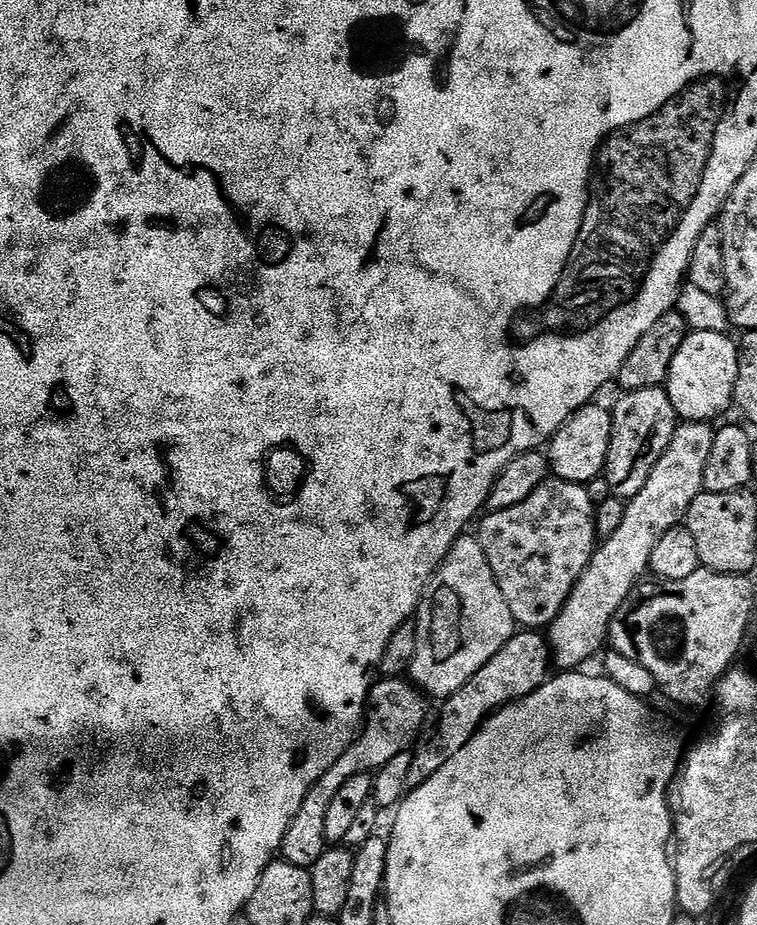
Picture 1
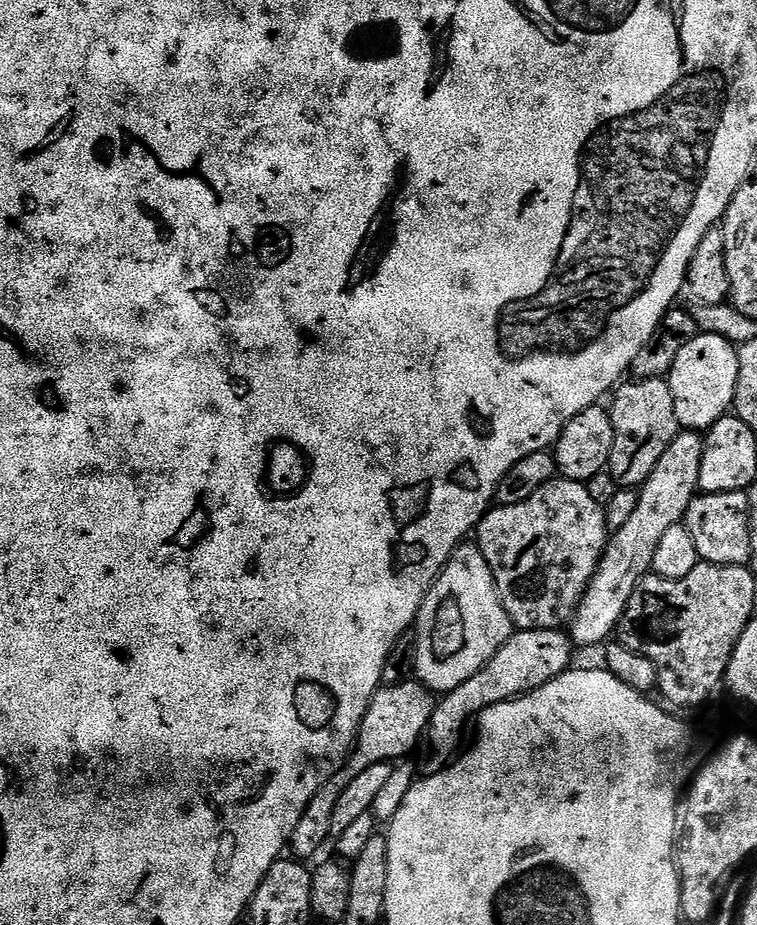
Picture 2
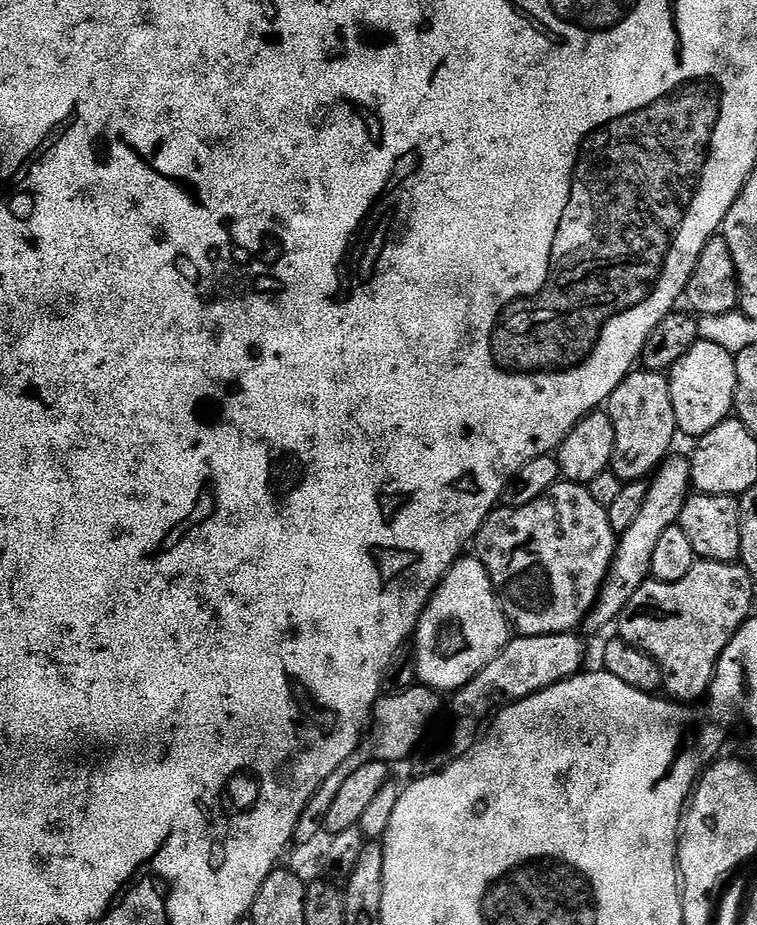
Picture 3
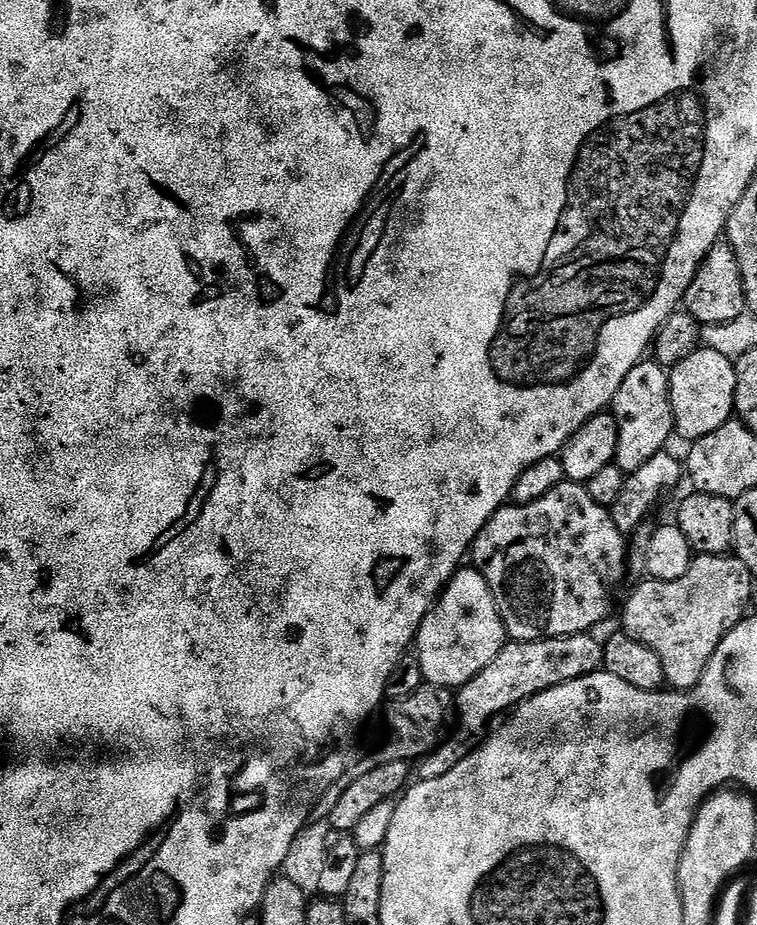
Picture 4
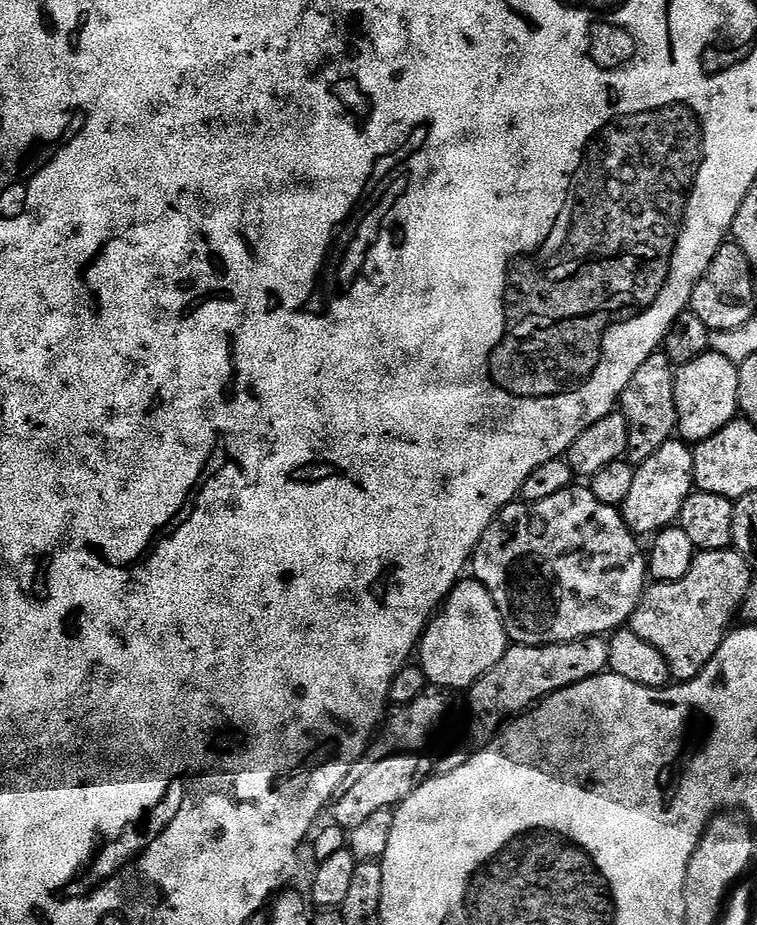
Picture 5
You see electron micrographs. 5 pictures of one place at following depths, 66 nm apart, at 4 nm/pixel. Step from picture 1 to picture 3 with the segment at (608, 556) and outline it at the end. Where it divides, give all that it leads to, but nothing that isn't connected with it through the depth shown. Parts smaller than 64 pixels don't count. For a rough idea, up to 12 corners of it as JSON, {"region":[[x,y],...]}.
{"region":[[669,455],[616,553],[586,628],[615,625],[652,575],[658,538],[693,491],[687,455]]}

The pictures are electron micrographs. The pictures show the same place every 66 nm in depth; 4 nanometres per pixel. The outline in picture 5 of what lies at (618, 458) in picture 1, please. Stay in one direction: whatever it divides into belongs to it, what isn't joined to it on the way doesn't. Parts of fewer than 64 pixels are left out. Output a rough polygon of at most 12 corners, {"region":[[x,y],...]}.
{"region":[[655,352],[630,378],[618,411],[627,461],[646,462],[677,435],[676,374]]}

